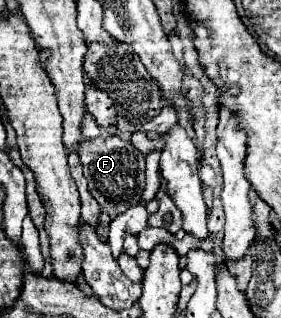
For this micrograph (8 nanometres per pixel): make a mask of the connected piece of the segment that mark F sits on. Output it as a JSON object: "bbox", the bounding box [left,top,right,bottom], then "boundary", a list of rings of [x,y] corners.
{"bbox":[79,136,145,228],"boundary":[[[107,136],[83,140],[79,146],[79,158],[83,162],[83,174],[89,182],[89,190],[101,206],[99,226],[107,228],[115,216],[139,202],[139,196],[145,190],[145,154],[139,152],[129,140]]]}

